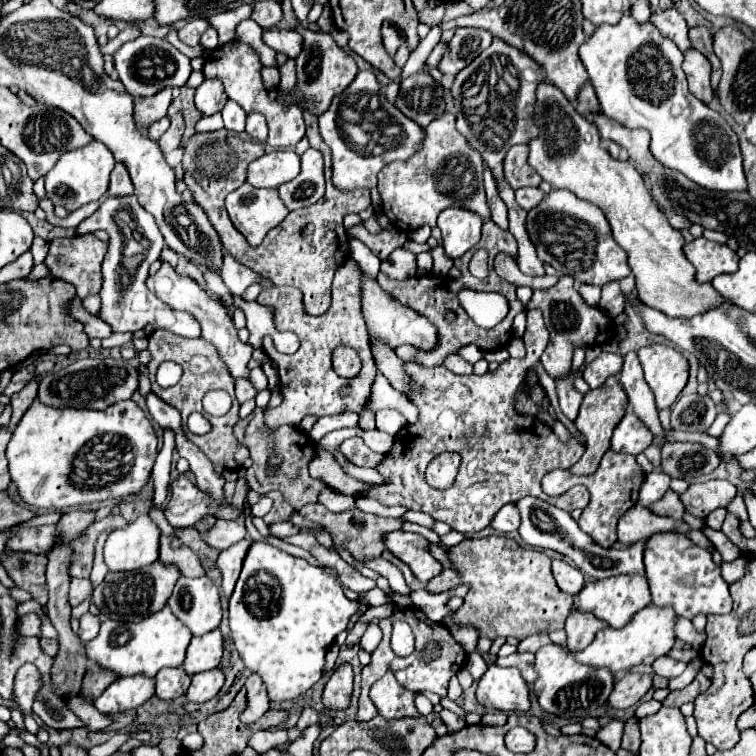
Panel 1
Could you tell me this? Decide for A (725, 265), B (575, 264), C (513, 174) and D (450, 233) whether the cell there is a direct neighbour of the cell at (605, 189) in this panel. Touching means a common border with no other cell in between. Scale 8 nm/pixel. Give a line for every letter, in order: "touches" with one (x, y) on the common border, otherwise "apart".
A: touches (693, 267)
B: touches (605, 219)
C: touches (531, 166)
D: apart

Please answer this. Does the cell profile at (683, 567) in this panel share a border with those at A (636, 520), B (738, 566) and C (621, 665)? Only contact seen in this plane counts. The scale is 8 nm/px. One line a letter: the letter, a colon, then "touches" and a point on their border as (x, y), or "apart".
A: touches (661, 531)
B: touches (722, 576)
C: touches (665, 607)

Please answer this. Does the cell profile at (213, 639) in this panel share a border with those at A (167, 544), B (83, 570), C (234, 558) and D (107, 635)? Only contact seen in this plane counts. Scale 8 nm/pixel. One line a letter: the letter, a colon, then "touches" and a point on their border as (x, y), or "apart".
A: apart
B: apart
C: apart
D: touches (185, 651)

